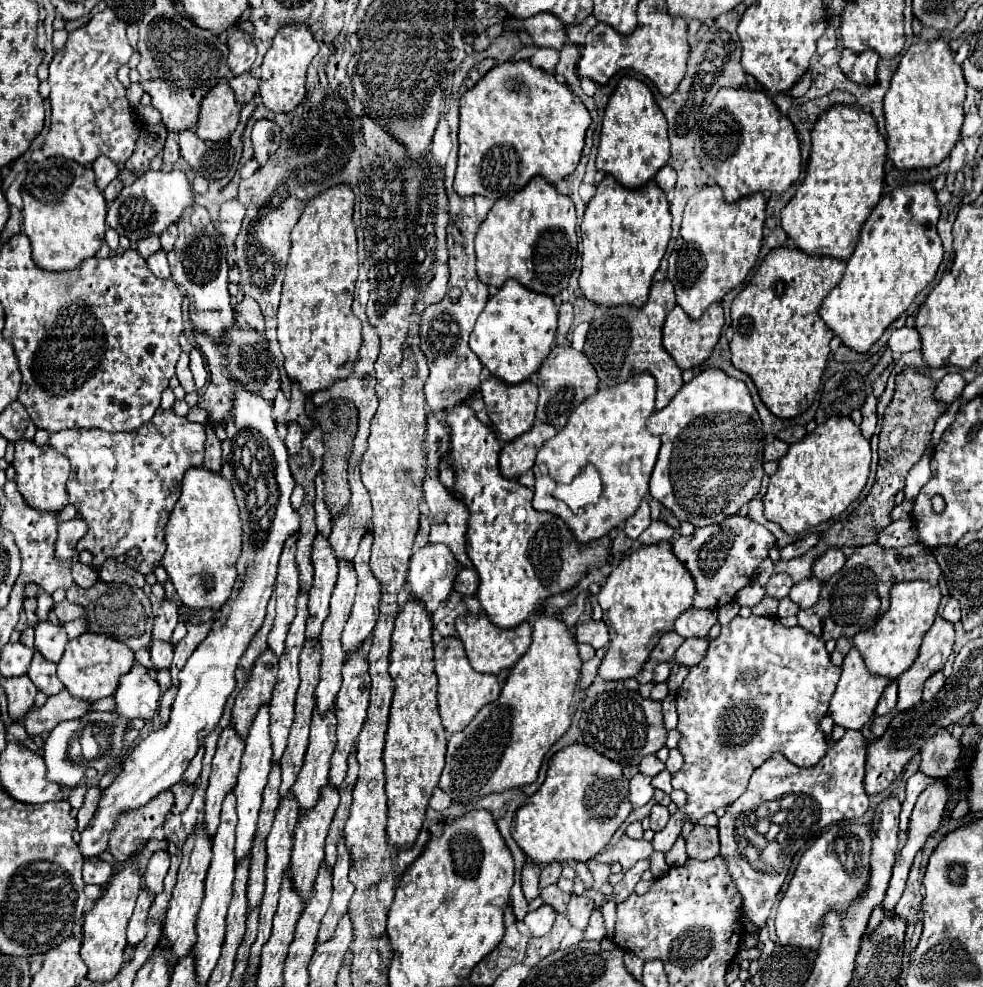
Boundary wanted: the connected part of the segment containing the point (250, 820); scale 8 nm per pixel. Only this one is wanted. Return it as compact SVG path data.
M264 705L264 709L260 709L260 713L256 715L248 739L246 739L246 749L242 755L242 767L240 767L240 775L238 775L238 783L234 787L234 795L236 795L236 811L238 811L238 825L236 825L236 863L242 861L244 857L248 857L250 847L252 847L252 837L256 831L256 821L258 821L258 811L262 805L262 791L266 787L268 781L268 773L272 769L270 757L272 757L272 745L270 745L270 733L268 733L268 725L270 725L270 715L268 715L268 707Z

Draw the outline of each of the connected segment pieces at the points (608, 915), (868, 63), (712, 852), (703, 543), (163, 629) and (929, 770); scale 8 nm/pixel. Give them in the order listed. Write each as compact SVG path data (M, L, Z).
M610 899L608 903L604 903L602 913L604 913L604 923L606 923L606 937L612 937L614 921L616 921L616 901Z
M864 51L856 57L856 63L852 67L852 73L846 75L850 81L858 85L874 85L876 83L876 63L878 55L874 51Z
M694 825L694 829L686 837L686 849L688 849L688 857L694 857L698 861L708 861L716 857L720 853L718 829Z
M740 515L728 517L720 525L708 525L704 529L696 529L690 537L680 535L676 541L672 541L674 555L690 571L696 583L696 595L692 607L718 609L722 605L732 603L736 599L736 593L750 583L758 565L764 559L768 559L768 551L774 545L776 545L774 535L766 527Z
M162 599L158 611L156 611L156 619L154 619L154 637L156 639L172 639L172 631L178 623L178 607L174 601L170 599Z
M944 727L934 737L930 737L922 749L920 771L928 777L948 777L954 771L954 761L960 755L960 743Z

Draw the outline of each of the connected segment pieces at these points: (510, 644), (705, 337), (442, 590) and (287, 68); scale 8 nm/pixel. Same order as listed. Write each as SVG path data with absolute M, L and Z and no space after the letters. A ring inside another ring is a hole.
M486 613L458 615L456 631L458 631L460 641L464 643L466 657L470 661L470 665L480 673L492 673L492 675L498 675L500 671L514 667L514 663L530 647L530 637L532 637L532 629L528 623L522 623L512 629L500 629L500 627L492 625L492 621L488 621Z
M720 303L710 305L698 321L690 319L690 317L682 311L682 307L674 307L674 309L668 313L666 323L664 323L664 329L662 329L662 345L664 345L664 349L670 353L670 357L674 357L674 361L676 361L676 365L678 365L680 369L692 369L692 367L702 365L702 363L710 357L712 349L716 347L716 343L718 343L718 339L720 339L722 325L724 325L724 313L722 313Z
M426 545L412 555L408 571L410 597L422 601L428 613L434 613L454 589L458 561L446 545Z
M294 23L294 25L282 27L276 33L272 47L264 57L262 77L260 77L260 97L270 111L288 113L300 105L300 101L306 97L306 89L304 89L306 67L310 65L316 53L318 53L318 43L314 41L314 35L310 33L308 25Z

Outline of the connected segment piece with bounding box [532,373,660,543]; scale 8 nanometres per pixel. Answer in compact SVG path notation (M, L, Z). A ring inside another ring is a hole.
M642 373L616 387L598 389L592 397L580 403L578 409L572 411L566 427L542 445L536 455L536 463L532 467L536 477L532 507L536 511L558 515L580 543L600 539L624 523L648 493L650 473L660 451L660 437L646 429L646 419L654 413L654 395L654 377L650 373ZM588 463L592 463L600 473L602 495L596 505L586 505L578 513L572 513L566 503L556 501L552 493L556 483L570 483Z

